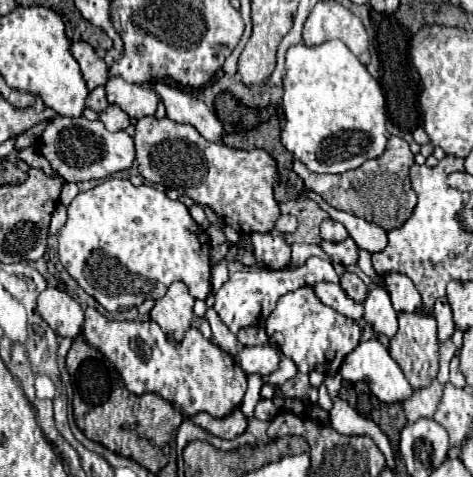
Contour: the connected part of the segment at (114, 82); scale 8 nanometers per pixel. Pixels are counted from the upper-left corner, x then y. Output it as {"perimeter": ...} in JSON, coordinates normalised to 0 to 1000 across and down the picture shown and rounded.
{"perimeter":[[[235,161],[222,187],[226,187],[230,216],[252,220],[281,249],[328,241],[332,233],[336,203],[328,199],[328,191],[319,191],[307,178],[277,178],[252,161]]]}

